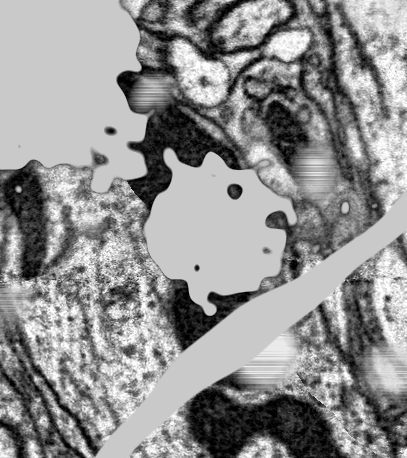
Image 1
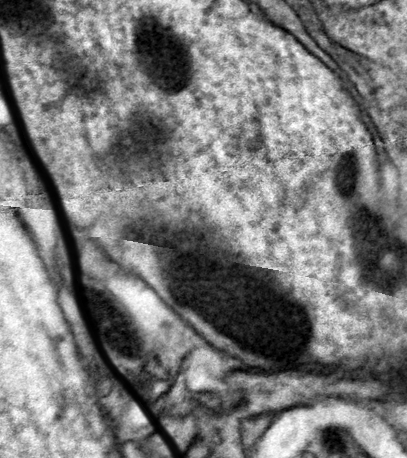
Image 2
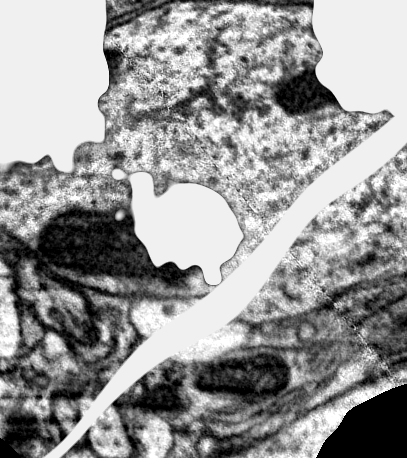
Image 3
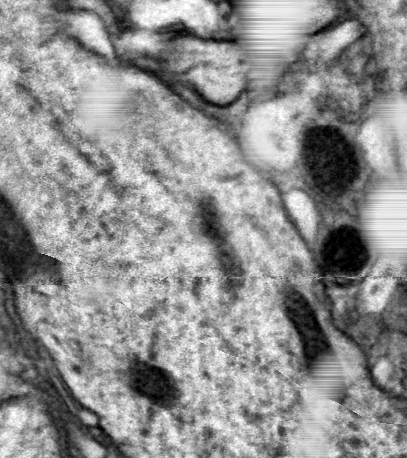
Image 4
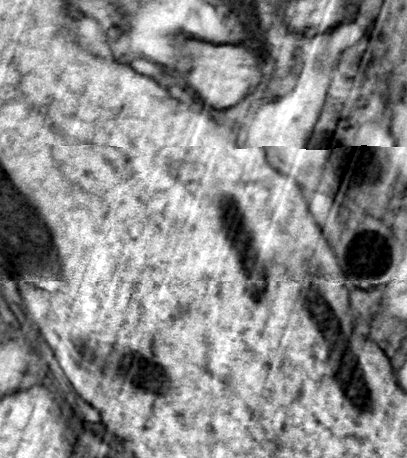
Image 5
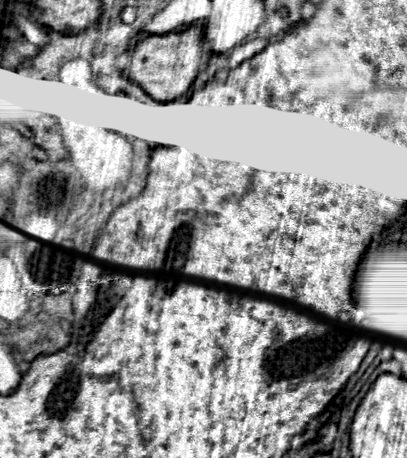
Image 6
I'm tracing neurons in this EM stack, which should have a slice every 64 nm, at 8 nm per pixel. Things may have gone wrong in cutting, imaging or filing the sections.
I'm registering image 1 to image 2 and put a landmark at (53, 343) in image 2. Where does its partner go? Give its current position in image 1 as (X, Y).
(379, 121)

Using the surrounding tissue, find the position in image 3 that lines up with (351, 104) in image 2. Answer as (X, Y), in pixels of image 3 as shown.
(149, 15)

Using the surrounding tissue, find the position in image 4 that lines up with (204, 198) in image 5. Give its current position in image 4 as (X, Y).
(180, 194)

